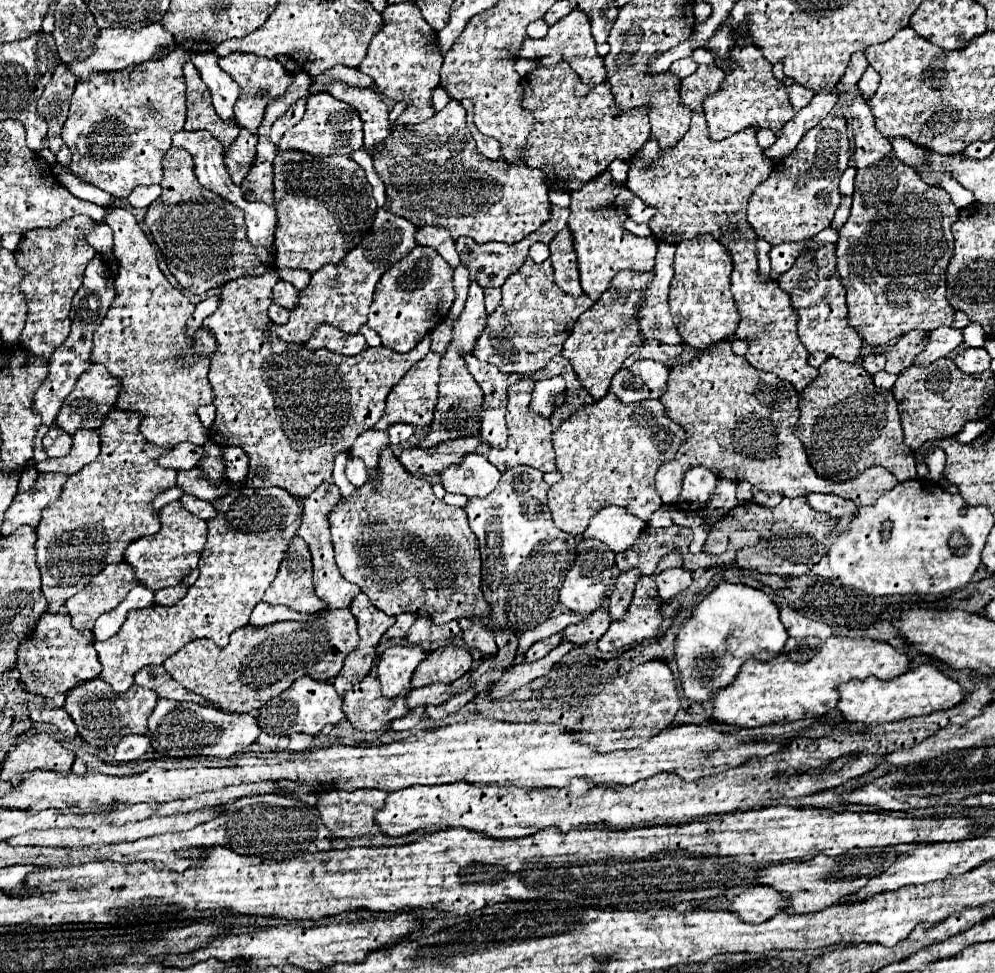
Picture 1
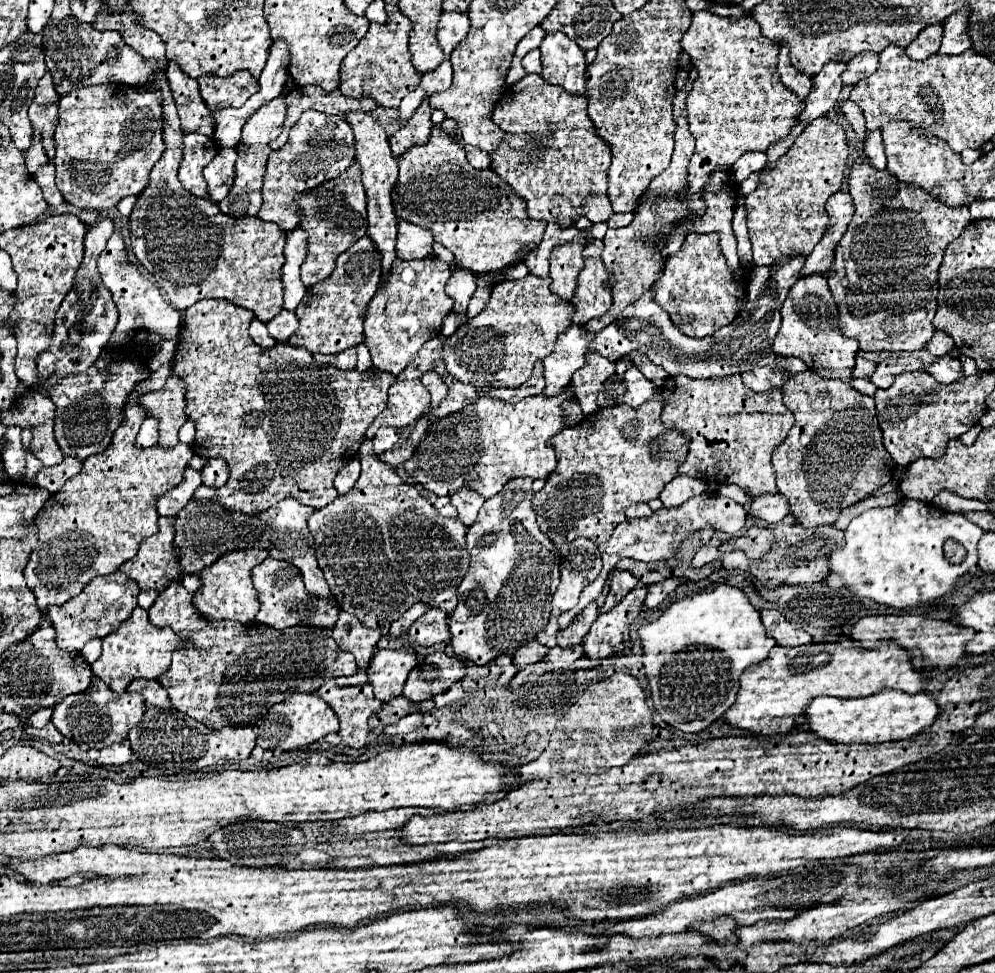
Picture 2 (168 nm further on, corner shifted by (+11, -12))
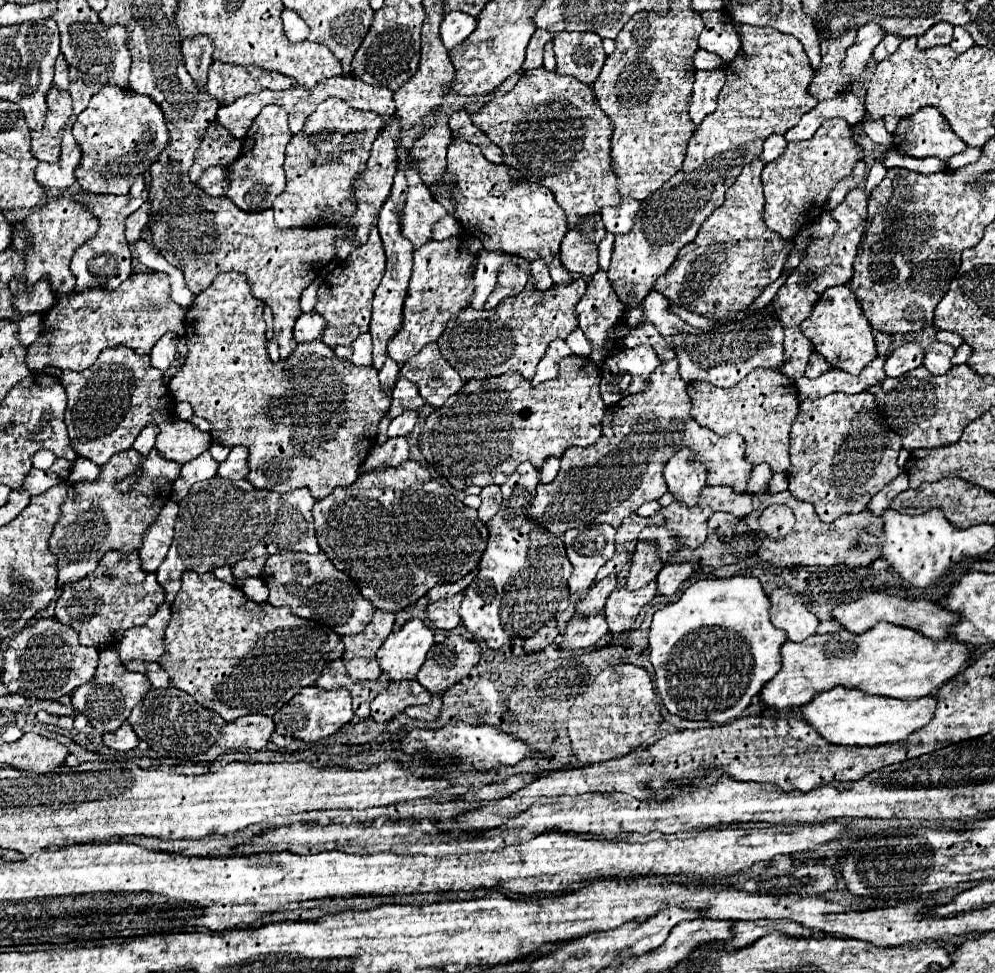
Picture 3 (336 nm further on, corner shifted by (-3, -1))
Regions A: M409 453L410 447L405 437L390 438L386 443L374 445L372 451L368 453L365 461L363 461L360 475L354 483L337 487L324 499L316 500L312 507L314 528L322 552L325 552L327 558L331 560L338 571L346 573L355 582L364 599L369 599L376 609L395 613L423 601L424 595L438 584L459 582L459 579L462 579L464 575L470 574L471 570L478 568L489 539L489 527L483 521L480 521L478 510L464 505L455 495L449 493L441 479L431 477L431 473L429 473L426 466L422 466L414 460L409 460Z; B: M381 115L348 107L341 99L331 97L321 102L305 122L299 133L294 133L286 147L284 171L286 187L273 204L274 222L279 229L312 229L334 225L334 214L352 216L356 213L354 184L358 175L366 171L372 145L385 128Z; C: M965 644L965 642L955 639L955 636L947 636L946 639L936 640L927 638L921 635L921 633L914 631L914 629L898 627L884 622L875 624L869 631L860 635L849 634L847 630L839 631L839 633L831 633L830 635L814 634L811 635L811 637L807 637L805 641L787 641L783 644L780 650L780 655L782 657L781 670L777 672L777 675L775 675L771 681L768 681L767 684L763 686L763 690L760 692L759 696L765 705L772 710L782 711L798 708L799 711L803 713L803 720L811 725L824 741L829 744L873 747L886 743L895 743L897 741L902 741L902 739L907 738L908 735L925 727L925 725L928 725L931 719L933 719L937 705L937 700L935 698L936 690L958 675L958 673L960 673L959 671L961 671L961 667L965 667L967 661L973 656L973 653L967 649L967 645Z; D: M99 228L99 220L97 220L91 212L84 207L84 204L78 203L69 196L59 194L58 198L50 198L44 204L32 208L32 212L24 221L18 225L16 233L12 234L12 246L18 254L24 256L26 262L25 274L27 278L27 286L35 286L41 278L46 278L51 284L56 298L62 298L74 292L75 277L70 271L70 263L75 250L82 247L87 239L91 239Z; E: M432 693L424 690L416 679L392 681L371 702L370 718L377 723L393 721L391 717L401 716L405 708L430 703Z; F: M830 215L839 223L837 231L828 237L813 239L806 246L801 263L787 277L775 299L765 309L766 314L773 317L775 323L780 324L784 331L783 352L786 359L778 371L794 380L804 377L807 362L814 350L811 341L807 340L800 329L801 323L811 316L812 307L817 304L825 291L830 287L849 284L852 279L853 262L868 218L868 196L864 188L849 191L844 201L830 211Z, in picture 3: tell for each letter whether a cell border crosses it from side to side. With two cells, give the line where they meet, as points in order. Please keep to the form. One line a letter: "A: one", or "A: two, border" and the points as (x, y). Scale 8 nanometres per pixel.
A: two, border (408, 460), (404, 460), (396, 466), (388, 466), (384, 469), (376, 469), (360, 474)
B: one
C: two, border (934, 695), (902, 699), (838, 685), (820, 692), (798, 708)
D: one
E: one
F: one

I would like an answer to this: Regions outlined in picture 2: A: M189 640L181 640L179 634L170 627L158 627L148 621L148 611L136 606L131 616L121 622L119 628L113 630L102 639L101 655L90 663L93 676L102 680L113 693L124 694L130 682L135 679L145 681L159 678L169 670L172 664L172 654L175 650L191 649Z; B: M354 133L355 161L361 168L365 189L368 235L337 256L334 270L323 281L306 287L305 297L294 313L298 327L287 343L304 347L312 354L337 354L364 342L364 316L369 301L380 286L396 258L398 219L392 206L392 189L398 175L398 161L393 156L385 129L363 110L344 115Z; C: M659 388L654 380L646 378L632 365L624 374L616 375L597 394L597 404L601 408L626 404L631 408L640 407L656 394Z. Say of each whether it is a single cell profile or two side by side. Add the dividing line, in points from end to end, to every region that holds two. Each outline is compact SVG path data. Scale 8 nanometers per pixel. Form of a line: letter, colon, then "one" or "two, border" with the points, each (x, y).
A: one
B: two, border (368, 235), (381, 256), (381, 279), (378, 284), (379, 286)
C: one

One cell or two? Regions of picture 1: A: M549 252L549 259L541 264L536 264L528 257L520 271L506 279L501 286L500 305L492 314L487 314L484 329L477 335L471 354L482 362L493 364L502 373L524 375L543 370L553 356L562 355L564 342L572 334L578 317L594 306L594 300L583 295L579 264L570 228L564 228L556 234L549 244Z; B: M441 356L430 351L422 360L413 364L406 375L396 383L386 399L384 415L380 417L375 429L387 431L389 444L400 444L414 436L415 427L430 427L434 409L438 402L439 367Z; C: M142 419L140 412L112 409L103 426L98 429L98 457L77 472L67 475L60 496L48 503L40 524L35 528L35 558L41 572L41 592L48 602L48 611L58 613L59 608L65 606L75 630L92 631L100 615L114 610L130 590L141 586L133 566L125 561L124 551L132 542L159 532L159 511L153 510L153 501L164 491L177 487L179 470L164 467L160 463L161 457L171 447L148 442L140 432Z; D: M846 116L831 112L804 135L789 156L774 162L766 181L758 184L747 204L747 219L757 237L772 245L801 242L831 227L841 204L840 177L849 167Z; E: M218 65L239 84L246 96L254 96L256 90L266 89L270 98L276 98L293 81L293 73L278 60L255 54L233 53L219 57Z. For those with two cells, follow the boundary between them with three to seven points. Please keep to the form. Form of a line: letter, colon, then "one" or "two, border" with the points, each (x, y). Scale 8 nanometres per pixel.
A: two, border (549, 258), (553, 270), (553, 281), (563, 291), (574, 296), (582, 295)
B: two, border (415, 426), (404, 421), (395, 421), (387, 430)
C: two, border (124, 561), (108, 563), (103, 566), (81, 589), (71, 595), (63, 604)
D: one
E: one

